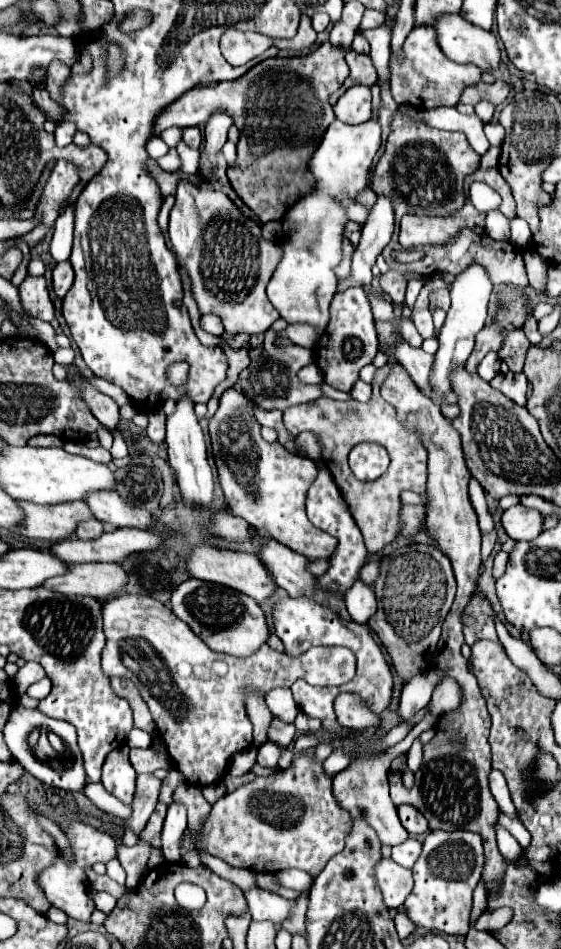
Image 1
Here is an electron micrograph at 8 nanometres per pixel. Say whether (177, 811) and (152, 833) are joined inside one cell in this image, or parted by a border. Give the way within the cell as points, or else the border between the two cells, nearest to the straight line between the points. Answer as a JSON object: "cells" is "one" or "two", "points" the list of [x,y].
{"cells":"two","points":[[161,850],[161,833],[168,806]]}

